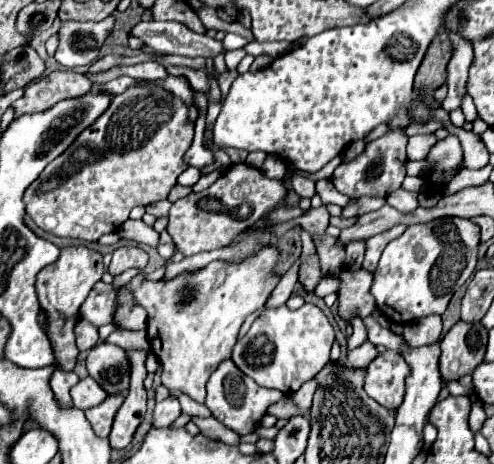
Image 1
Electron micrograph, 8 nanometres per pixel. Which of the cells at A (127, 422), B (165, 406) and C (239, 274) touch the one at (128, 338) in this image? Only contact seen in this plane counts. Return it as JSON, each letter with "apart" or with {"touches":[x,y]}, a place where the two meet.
{"A":{"touches":[137,348]},"B":"apart","C":{"touches":[147,340]}}

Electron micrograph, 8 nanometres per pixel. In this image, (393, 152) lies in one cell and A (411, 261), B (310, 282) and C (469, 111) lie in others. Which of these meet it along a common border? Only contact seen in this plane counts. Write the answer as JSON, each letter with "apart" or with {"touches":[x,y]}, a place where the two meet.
{"A":"apart","B":"apart","C":"apart"}

